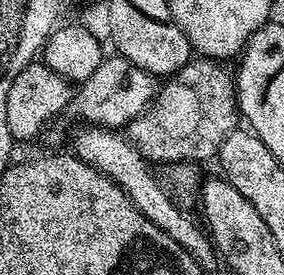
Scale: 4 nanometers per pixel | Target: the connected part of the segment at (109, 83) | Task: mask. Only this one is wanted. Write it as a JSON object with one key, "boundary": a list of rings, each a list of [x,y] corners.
{"boundary":[[[113,54],[102,60],[93,77],[80,85],[81,116],[89,120],[85,122],[90,125],[121,130],[153,101],[158,91],[159,84],[153,75],[132,64],[125,56]]]}

